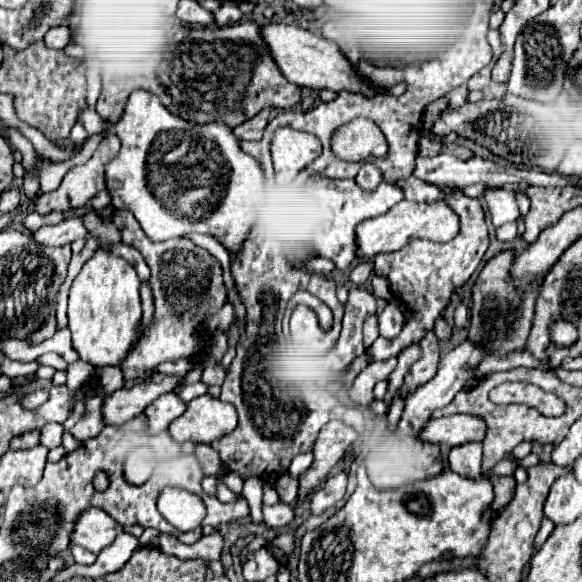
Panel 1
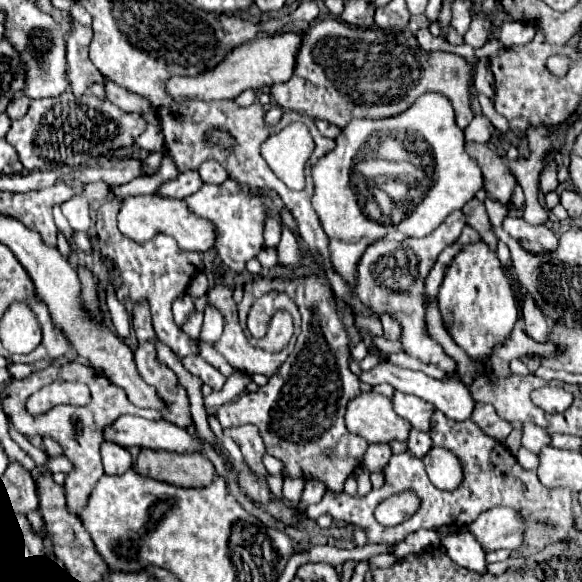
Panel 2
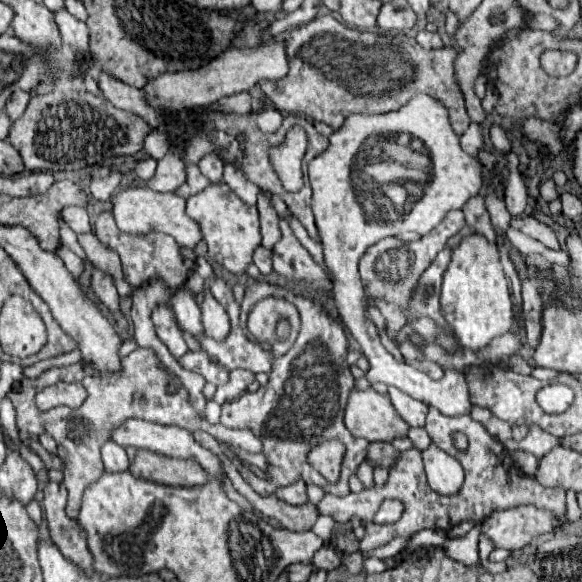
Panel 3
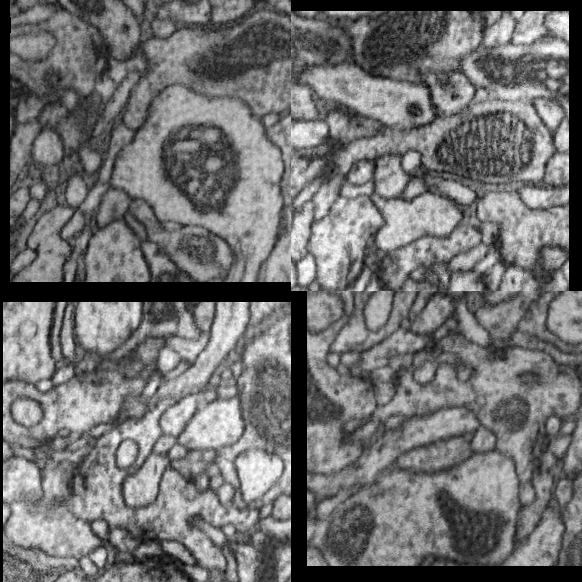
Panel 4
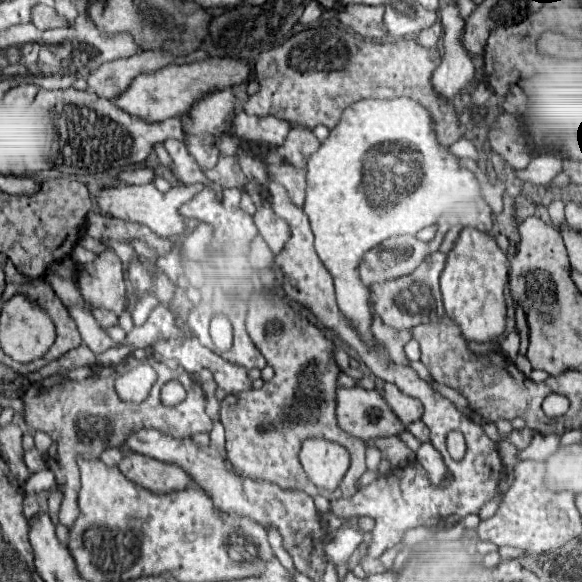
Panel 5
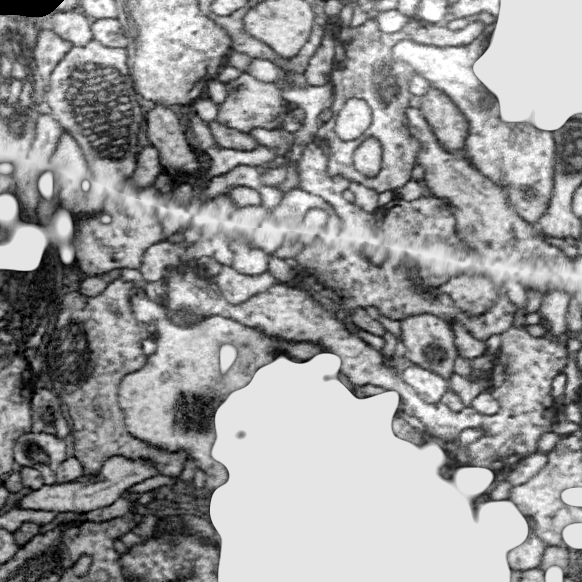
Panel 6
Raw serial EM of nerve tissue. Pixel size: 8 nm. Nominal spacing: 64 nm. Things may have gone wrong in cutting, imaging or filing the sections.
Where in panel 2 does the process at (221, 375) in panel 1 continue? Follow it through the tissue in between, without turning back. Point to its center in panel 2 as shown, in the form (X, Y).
(450, 396)

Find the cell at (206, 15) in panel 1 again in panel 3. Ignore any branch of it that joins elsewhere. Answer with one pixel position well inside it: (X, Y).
(395, 14)

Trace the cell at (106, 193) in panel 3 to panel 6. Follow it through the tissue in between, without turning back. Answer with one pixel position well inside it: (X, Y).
(148, 166)

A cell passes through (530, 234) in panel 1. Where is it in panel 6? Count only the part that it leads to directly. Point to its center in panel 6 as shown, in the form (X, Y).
(179, 50)

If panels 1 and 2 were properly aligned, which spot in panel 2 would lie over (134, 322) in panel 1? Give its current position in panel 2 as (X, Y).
(447, 322)

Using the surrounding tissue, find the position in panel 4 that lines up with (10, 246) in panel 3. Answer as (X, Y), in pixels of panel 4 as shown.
(557, 257)

